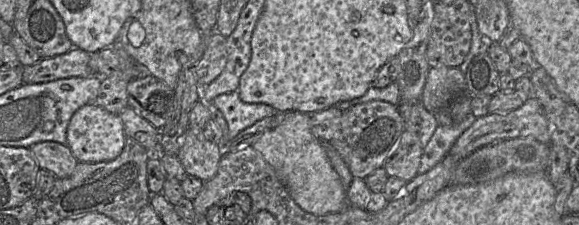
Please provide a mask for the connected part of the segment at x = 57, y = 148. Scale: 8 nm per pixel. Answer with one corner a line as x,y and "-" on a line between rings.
42,141
30,147
41,169
48,170
57,178
69,177
79,161
67,144

